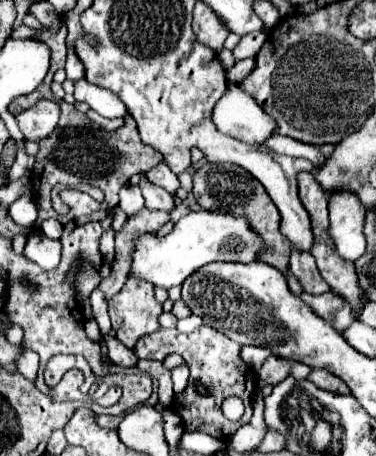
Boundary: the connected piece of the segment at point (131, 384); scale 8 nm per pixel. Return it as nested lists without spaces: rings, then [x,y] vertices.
[[[130,374],[126,376],[124,394],[120,402],[112,408],[98,408],[100,414],[122,414],[126,410],[134,410],[136,406],[144,404],[152,394],[152,380],[146,374]]]

